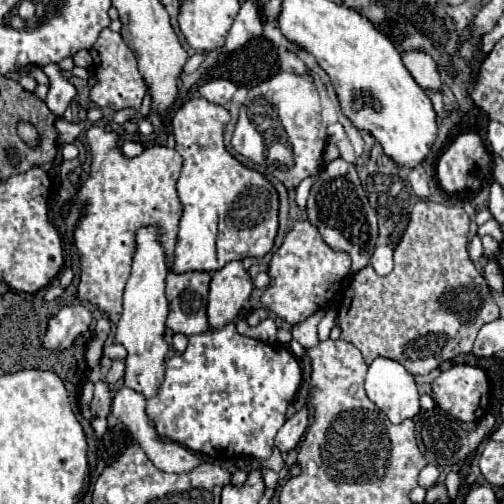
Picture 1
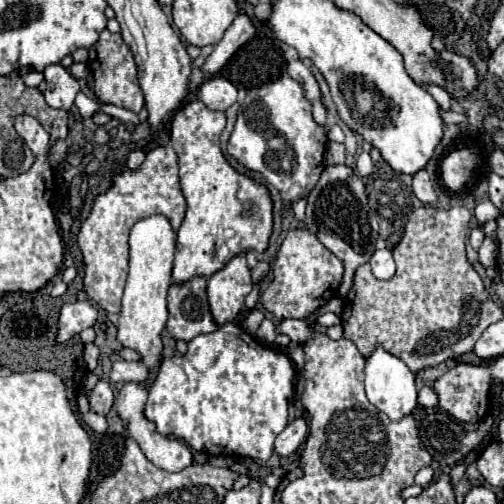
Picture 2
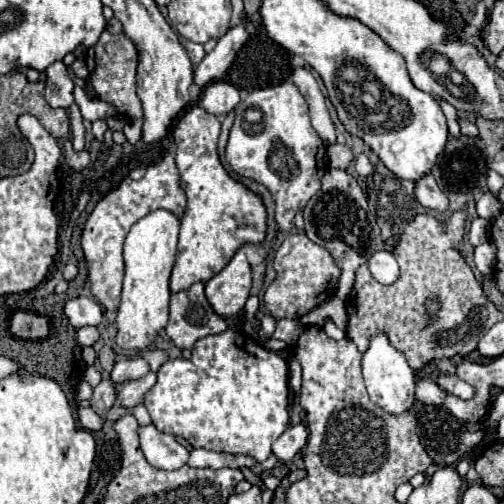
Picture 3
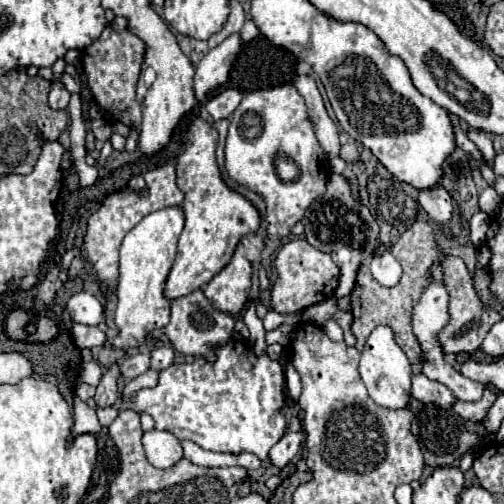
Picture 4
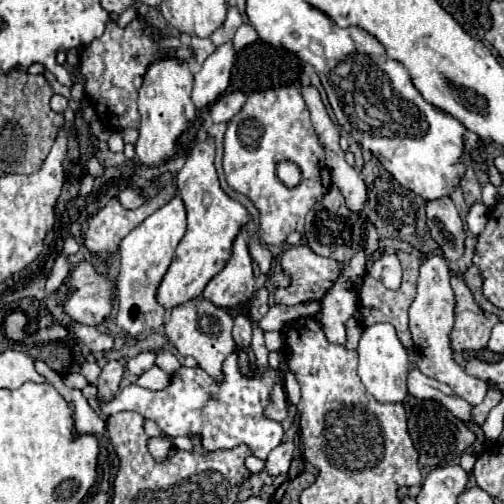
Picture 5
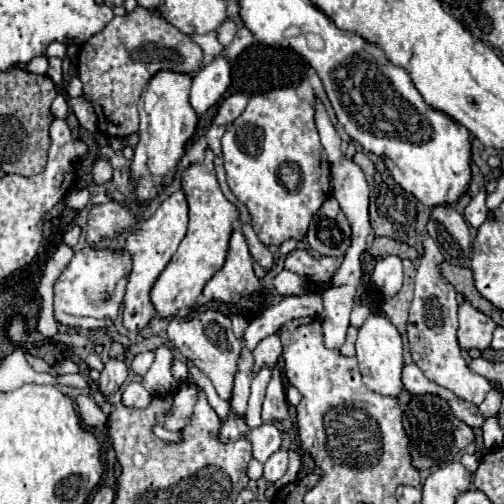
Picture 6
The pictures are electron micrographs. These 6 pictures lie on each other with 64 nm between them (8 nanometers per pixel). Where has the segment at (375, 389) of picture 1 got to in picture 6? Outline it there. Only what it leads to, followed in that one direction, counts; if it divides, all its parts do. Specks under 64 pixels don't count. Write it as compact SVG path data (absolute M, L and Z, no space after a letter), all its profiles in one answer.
M374 302L370 306L370 314L358 330L358 340L356 340L356 358L360 364L362 378L366 386L372 392L378 392L382 396L398 396L402 392L402 382L400 382L400 372L402 372L402 336L398 328L388 320L388 316L382 312L380 302Z

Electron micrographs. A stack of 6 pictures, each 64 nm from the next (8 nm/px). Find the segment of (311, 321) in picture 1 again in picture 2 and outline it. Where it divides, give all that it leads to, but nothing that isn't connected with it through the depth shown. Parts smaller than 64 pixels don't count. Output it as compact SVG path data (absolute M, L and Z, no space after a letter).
M282 320L276 330L278 334L286 334L288 338L294 338L296 342L304 344L312 334L312 324L308 326L306 320Z

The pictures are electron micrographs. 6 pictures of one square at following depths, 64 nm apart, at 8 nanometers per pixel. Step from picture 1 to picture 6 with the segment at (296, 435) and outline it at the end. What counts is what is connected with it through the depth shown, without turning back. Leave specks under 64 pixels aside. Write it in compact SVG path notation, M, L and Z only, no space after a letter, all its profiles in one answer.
M286 450L274 452L266 460L266 464L264 464L264 478L266 478L266 482L274 484L278 478L282 478L286 474L286 466L288 466L288 454L286 454Z

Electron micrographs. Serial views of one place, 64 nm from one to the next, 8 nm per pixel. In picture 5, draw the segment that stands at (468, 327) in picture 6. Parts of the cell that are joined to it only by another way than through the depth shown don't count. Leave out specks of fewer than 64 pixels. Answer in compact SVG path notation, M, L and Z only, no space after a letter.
M452 278L452 288L456 294L456 324L452 328L452 348L456 352L482 350L490 340L490 332L498 318L494 314L482 312L474 302L472 292L466 288L462 278Z

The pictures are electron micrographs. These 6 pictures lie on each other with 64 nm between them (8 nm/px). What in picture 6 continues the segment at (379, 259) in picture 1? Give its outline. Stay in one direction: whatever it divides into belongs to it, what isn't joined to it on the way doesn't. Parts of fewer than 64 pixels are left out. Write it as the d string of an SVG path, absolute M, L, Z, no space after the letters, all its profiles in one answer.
M396 256L378 260L372 272L372 280L386 300L396 296L402 288L402 260Z

